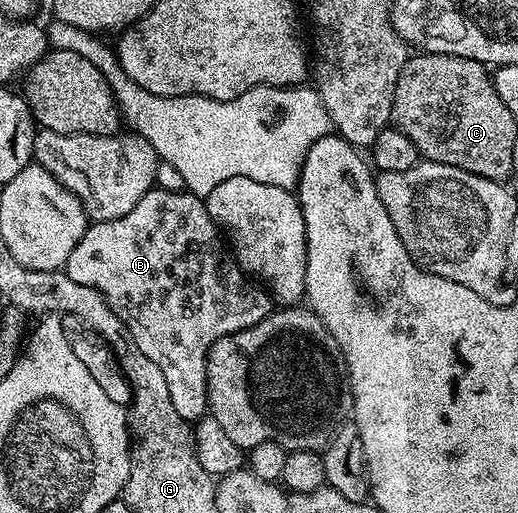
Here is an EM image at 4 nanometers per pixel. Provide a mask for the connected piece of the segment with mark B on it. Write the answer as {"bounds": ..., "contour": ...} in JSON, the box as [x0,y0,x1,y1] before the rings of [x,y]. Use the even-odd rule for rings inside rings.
{"bounds":[64,189,272,421],"contour":[[[152,189],[144,197],[140,197],[137,205],[128,209],[128,213],[124,213],[124,217],[91,222],[87,226],[84,237],[80,237],[80,241],[76,241],[76,249],[72,249],[72,253],[68,253],[68,261],[64,270],[68,277],[72,277],[72,281],[76,281],[76,285],[88,285],[104,296],[108,305],[116,313],[116,317],[120,317],[120,321],[124,321],[124,325],[128,325],[128,333],[132,333],[132,341],[136,341],[140,353],[144,353],[144,357],[148,357],[151,361],[156,361],[156,365],[160,365],[160,373],[164,373],[164,381],[168,381],[168,393],[172,393],[172,406],[175,407],[176,413],[180,413],[180,417],[184,420],[197,421],[207,414],[210,406],[208,385],[206,384],[206,362],[212,345],[216,341],[220,341],[220,337],[243,331],[264,321],[264,317],[268,317],[272,310],[272,296],[269,291],[259,286],[253,278],[248,277],[247,272],[238,266],[237,259],[228,250],[227,244],[220,234],[220,228],[208,213],[203,200],[182,189],[177,189],[178,191],[158,190]]]}

